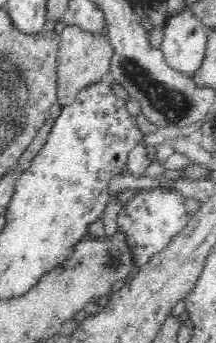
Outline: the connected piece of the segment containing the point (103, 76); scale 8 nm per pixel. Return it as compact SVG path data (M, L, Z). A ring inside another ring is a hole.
M79 25L65 26L59 32L57 55L57 94L56 102L61 106L69 105L76 94L87 86L108 79L111 60L115 56L115 47L105 31L87 31ZM108 76L108 77L107 77Z

